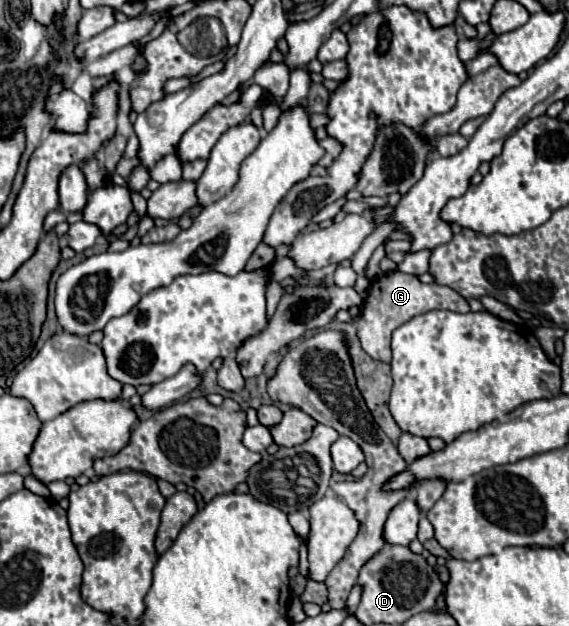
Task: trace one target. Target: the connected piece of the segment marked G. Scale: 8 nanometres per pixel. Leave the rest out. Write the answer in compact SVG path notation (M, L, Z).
M390 272L382 274L370 286L370 296L366 298L366 308L362 306L362 316L358 320L358 338L362 348L380 362L390 362L390 336L404 322L412 320L418 314L430 310L454 310L454 312L470 312L468 302L450 288L440 288L438 284L422 284L416 276Z

